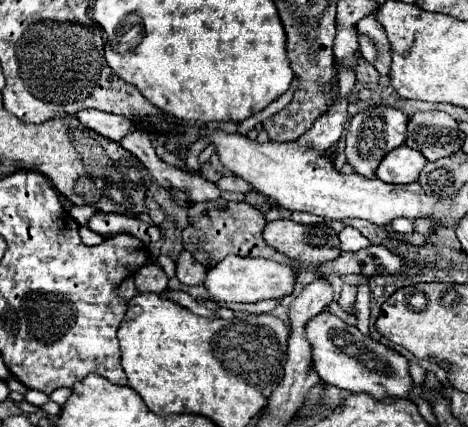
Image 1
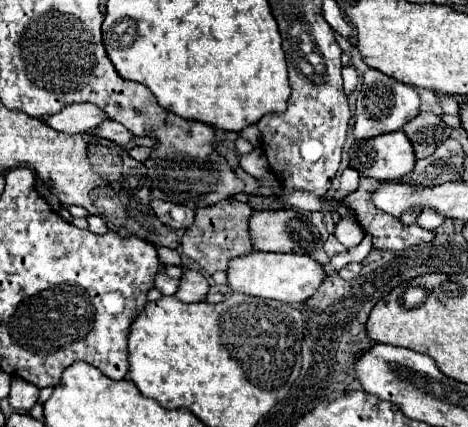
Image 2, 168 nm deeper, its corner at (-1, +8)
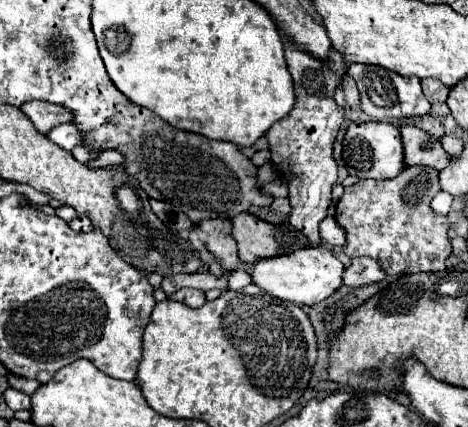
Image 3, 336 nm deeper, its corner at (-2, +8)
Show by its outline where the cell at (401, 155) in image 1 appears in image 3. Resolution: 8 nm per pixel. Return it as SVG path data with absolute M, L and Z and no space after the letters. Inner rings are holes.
M352 122L342 142L342 158L350 176L374 180L398 176L400 170L404 168L404 152L398 126L386 122Z

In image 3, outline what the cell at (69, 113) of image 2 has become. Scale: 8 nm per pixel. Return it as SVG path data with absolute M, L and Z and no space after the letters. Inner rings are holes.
M26 102L20 106L20 110L26 114L26 118L30 118L30 122L34 124L34 128L42 134L46 134L50 128L70 122L72 116L66 108L62 106L54 106L48 102Z

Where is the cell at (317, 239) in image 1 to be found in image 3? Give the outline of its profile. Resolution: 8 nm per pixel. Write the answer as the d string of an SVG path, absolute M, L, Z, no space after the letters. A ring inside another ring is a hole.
M238 214L232 218L232 238L238 244L242 262L256 262L260 258L274 258L306 248L306 238L290 224L268 224L252 214Z

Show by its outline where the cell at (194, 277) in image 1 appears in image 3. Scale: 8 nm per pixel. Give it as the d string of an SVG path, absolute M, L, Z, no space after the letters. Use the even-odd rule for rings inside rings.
M182 288L182 290L174 292L174 294L170 294L168 298L176 300L176 302L184 302L190 308L200 308L206 302L204 292L202 290L194 290L194 288Z

